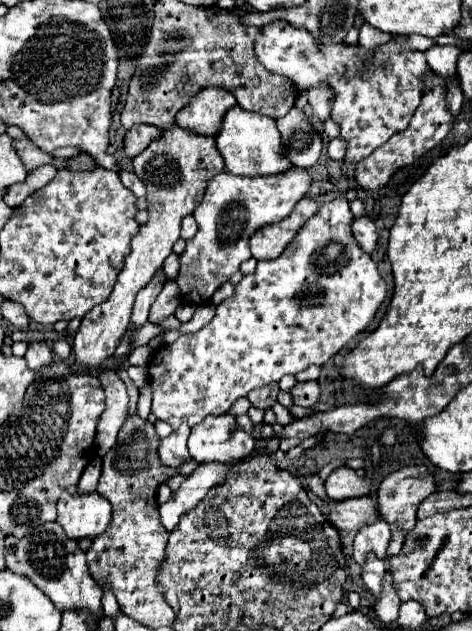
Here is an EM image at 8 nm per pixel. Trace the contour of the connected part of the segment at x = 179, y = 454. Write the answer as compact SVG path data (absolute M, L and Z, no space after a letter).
M182 424L182 428L178 428L176 432L172 432L168 438L164 438L160 442L158 454L162 464L170 466L170 468L180 468L186 460L190 460L190 452L186 446L190 428L186 428L186 424Z

